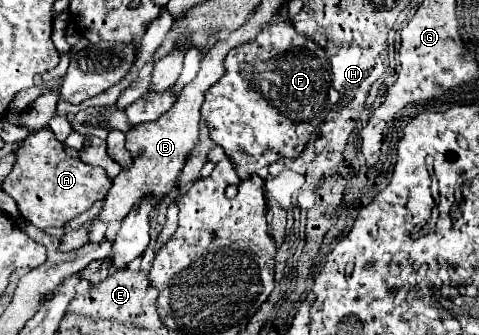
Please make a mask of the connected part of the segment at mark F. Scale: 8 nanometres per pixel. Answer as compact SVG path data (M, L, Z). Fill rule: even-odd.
M290 20L268 24L254 40L232 48L224 60L226 74L206 92L202 104L202 122L210 130L210 138L218 144L232 162L240 180L248 180L256 170L274 164L280 158L296 160L304 154L314 124L322 124L330 108L340 100L332 86L328 56L312 38L294 30Z

